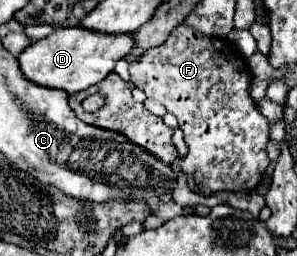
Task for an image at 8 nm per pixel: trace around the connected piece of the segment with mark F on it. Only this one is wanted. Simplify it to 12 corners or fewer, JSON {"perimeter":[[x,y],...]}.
{"perimeter":[[182,23],[130,63],[204,195],[270,159],[246,57]]}

